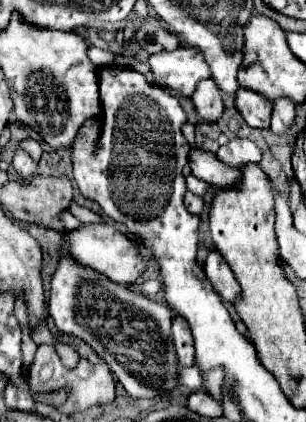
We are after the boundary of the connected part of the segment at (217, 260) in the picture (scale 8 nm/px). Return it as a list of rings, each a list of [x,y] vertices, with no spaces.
[[[211,251],[209,257],[207,257],[207,263],[205,263],[205,273],[209,277],[209,281],[213,283],[215,291],[229,303],[235,303],[241,295],[241,289],[239,289],[239,283],[231,271],[231,267],[227,265],[227,261],[217,253],[217,251]]]

